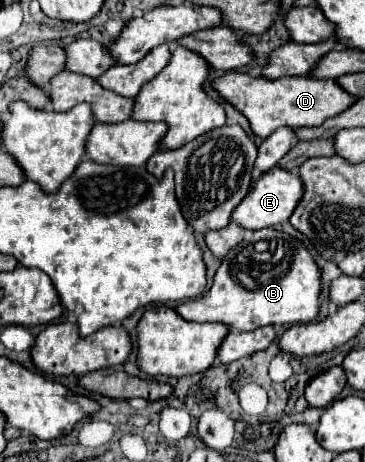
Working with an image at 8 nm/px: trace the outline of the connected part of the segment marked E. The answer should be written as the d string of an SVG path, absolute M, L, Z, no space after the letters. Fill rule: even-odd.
M272 168L254 182L246 198L234 208L232 220L246 230L260 230L268 226L284 224L288 222L290 212L294 212L294 204L298 204L298 196L302 196L302 182L298 180L298 176L282 168Z

